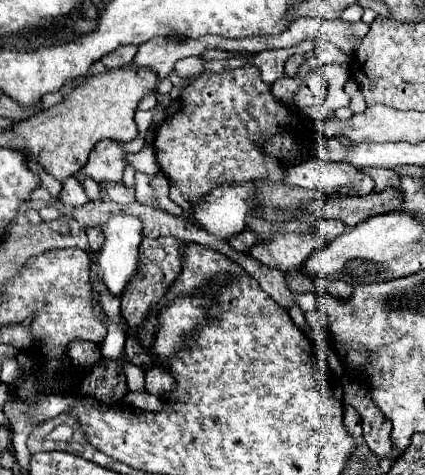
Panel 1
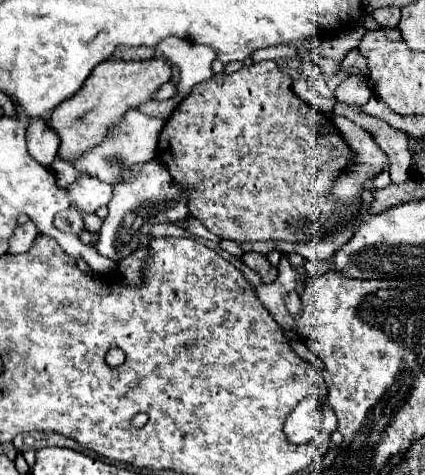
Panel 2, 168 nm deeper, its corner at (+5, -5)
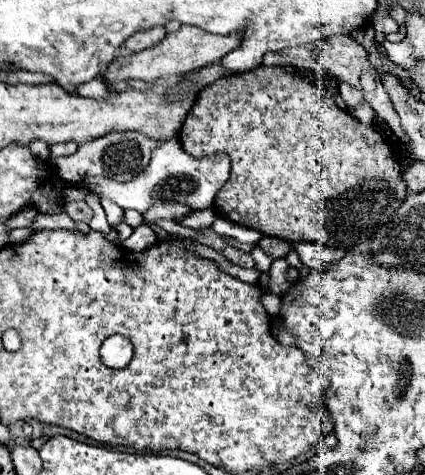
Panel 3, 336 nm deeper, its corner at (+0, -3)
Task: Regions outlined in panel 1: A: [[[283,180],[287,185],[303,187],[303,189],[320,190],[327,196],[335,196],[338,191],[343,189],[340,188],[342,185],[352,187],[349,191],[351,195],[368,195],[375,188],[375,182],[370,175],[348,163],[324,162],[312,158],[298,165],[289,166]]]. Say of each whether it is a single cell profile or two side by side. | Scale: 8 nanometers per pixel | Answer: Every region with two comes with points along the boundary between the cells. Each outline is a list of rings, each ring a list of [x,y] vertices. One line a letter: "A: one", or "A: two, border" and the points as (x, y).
A: one

